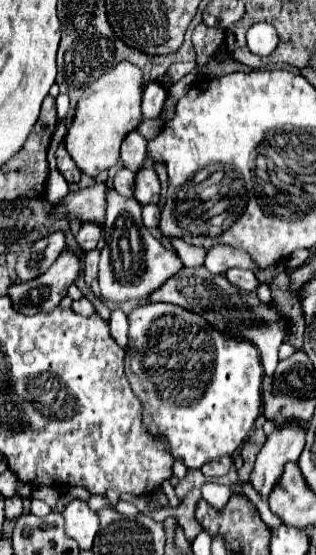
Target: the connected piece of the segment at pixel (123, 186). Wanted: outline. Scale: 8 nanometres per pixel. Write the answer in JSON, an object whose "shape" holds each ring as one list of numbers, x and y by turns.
{"shape":[[119,168,119,170,115,172,113,186,115,186,115,190,117,190,121,196,131,198,131,196,133,196,133,184,135,184,135,172,131,172,129,168]]}

